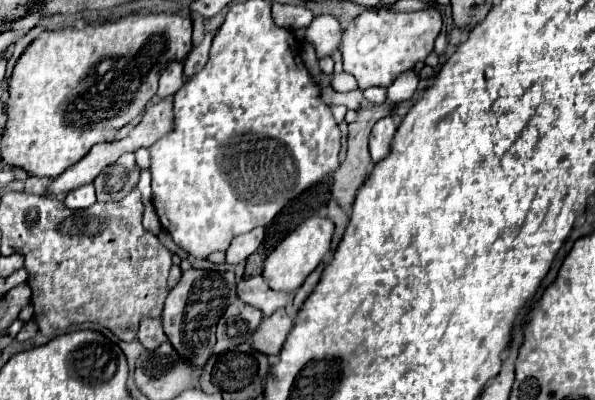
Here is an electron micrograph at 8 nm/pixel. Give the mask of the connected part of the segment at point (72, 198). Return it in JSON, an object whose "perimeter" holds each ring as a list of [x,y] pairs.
{"perimeter":[[[86,184],[86,186],[80,186],[80,188],[72,190],[72,192],[68,192],[66,200],[64,200],[64,204],[68,208],[74,208],[74,210],[90,208],[94,202],[96,202],[96,194],[94,194],[94,186],[92,184]]]}

